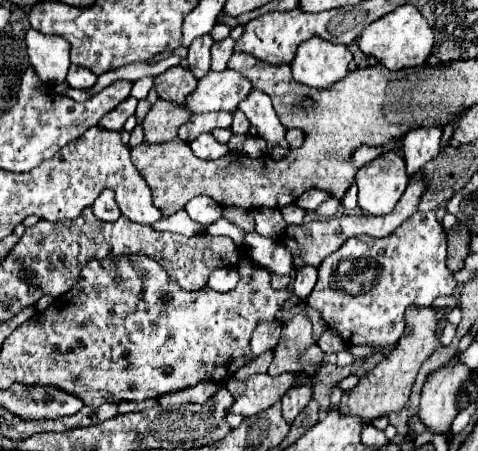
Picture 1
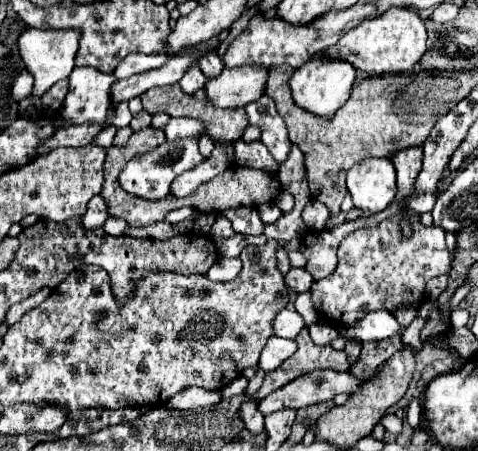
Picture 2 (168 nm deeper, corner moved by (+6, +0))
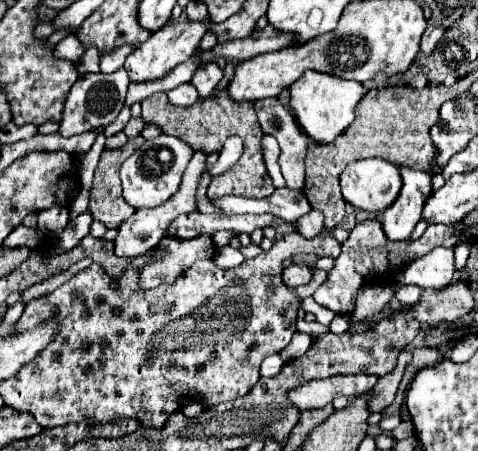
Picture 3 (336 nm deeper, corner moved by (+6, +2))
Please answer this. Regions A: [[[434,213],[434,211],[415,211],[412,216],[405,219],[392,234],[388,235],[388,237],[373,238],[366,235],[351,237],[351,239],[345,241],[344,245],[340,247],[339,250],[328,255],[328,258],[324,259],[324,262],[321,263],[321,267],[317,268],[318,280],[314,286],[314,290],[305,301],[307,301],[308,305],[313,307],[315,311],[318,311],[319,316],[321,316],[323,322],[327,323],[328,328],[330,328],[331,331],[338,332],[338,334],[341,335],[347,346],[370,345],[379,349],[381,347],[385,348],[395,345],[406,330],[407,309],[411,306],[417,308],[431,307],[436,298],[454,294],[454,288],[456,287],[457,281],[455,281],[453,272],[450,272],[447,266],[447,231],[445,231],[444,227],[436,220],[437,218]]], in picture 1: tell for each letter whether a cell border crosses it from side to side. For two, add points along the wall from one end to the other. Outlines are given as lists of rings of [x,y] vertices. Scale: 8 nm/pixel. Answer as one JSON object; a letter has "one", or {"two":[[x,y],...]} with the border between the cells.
{"A":"one"}

